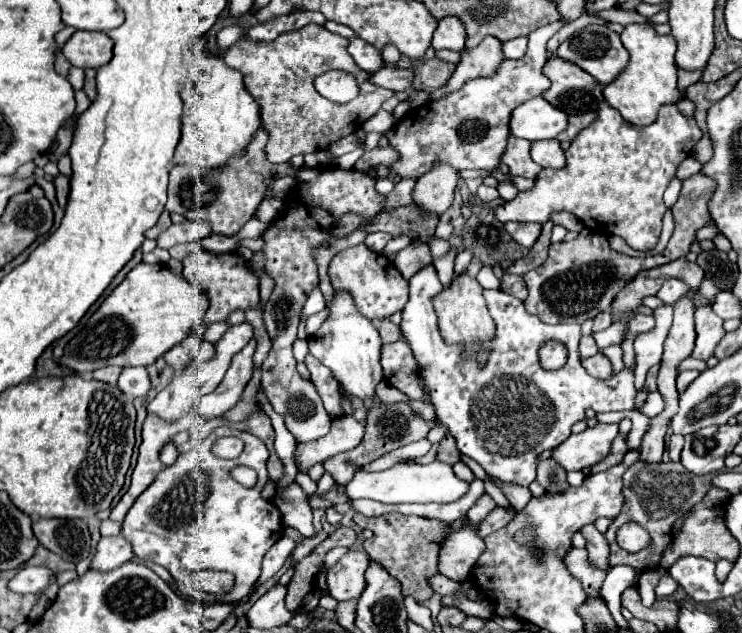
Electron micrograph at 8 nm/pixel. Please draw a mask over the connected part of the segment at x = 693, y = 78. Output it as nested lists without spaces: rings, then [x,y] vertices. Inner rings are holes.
[[[677,66],[677,74],[679,74],[679,88],[681,88],[681,92],[685,92],[685,88],[687,88],[689,84],[695,84],[695,82],[701,78],[703,70],[689,72],[689,70],[683,70],[683,68]]]

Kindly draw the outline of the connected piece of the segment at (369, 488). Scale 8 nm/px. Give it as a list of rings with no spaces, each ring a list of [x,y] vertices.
[[[435,460],[431,464],[397,464],[393,468],[381,472],[355,472],[353,480],[345,486],[345,494],[349,500],[371,498],[385,504],[403,504],[403,502],[453,502],[461,498],[469,490],[469,484],[459,480],[451,466]]]

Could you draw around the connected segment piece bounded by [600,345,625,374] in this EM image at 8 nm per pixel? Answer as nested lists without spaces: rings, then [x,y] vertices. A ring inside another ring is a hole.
[[[620,345],[608,346],[604,349],[601,349],[600,352],[605,354],[610,359],[614,374],[618,373],[625,367],[623,362],[623,351]]]

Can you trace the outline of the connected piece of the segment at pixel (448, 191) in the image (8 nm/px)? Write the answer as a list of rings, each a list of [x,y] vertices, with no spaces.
[[[435,162],[433,168],[417,180],[413,192],[415,204],[427,212],[443,214],[453,202],[453,192],[459,178],[461,176],[457,168],[443,162]]]

